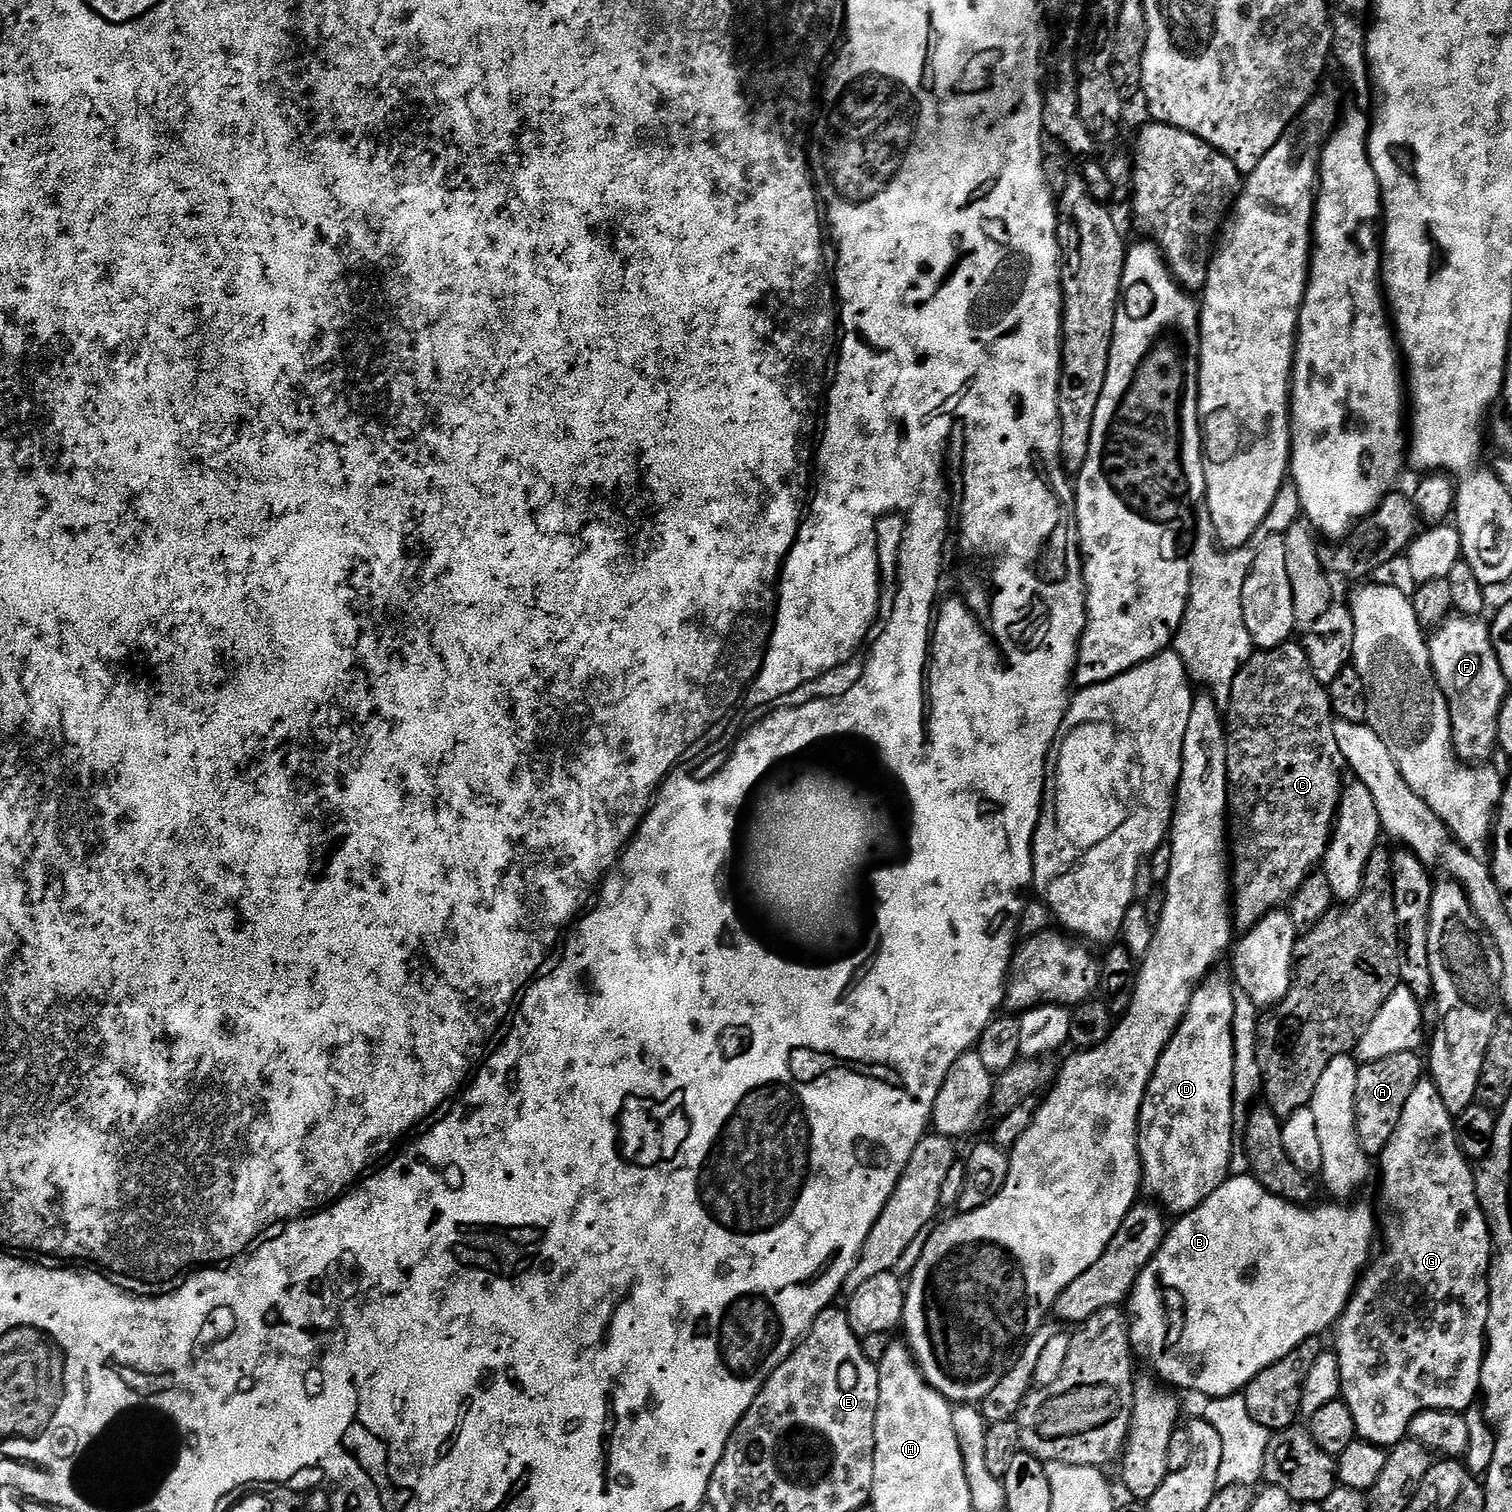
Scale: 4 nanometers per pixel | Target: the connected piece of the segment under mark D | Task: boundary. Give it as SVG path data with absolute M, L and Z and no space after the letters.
M1213 970L1204 977L1196 986L1196 993L1190 998L1186 1014L1182 1018L1182 1022L1178 1026L1176 1033L1170 1038L1170 1042L1166 1046L1166 1050L1162 1054L1162 1058L1158 1058L1158 1066L1154 1066L1154 1074L1150 1078L1148 1088L1144 1091L1144 1101L1140 1107L1140 1167L1142 1169L1142 1188L1145 1193L1149 1192L1153 1196L1155 1203L1161 1209L1167 1210L1169 1213L1187 1214L1192 1212L1202 1202L1206 1202L1206 1198L1210 1198L1210 1194L1214 1194L1214 1190L1218 1190L1229 1179L1229 1168L1232 1158L1232 1131L1234 1127L1232 1117L1232 1095L1234 1094L1234 1056L1235 1042L1232 1040L1232 1019L1238 1011L1238 1003L1236 1004L1237 993L1234 991L1234 977L1231 971Z

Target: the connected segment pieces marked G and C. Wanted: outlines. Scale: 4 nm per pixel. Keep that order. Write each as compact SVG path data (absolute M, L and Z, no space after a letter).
M1421 1078L1410 1090L1410 1102L1402 1110L1402 1118L1398 1118L1398 1126L1394 1130L1394 1138L1386 1142L1386 1150L1378 1157L1380 1164L1380 1200L1384 1203L1382 1220L1382 1236L1388 1239L1388 1249L1384 1256L1377 1255L1370 1267L1361 1275L1355 1292L1348 1299L1344 1313L1334 1325L1336 1332L1336 1362L1340 1371L1340 1394L1342 1402L1350 1410L1354 1418L1356 1435L1367 1444L1391 1450L1405 1439L1410 1422L1423 1412L1459 1412L1467 1413L1467 1408L1476 1400L1480 1392L1480 1380L1484 1371L1484 1353L1488 1334L1488 1267L1492 1261L1492 1239L1484 1212L1480 1209L1476 1193L1476 1173L1473 1165L1464 1156L1464 1152L1456 1141L1456 1125L1453 1113L1442 1102L1436 1084L1430 1078Z
M1289 642L1278 648L1257 651L1236 672L1232 689L1228 692L1226 705L1226 735L1228 737L1228 834L1230 837L1230 903L1232 919L1241 933L1249 932L1266 914L1291 905L1296 891L1306 882L1306 878L1317 871L1324 863L1328 844L1332 841L1332 825L1336 822L1336 808L1340 804L1342 779L1336 741L1336 720L1332 711L1332 698L1329 689L1317 682L1310 670L1303 647Z

